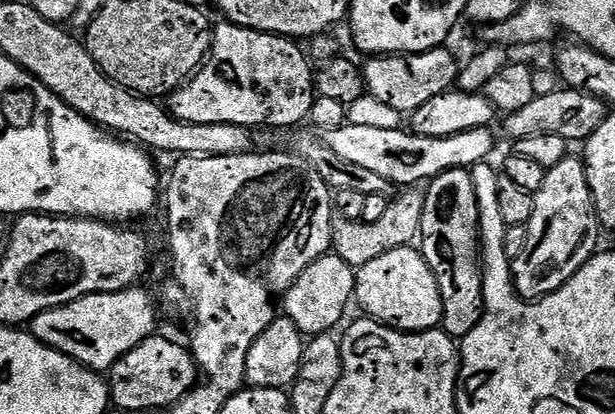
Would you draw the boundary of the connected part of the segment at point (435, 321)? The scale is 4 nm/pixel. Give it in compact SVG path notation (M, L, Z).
M394 245L391 253L383 253L383 257L375 257L375 261L367 261L367 265L359 268L355 275L355 303L368 318L397 331L431 331L440 328L443 317L443 297L439 297L435 273L431 273L431 265L413 245Z

